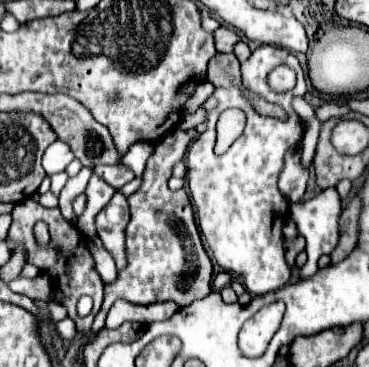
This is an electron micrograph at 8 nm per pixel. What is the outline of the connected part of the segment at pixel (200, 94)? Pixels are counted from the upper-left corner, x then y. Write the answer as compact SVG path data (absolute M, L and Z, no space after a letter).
M202 81L202 83L198 83L196 85L196 91L192 93L192 97L184 103L184 107L182 107L182 113L194 113L212 93L214 93L214 85L210 83L210 81Z

